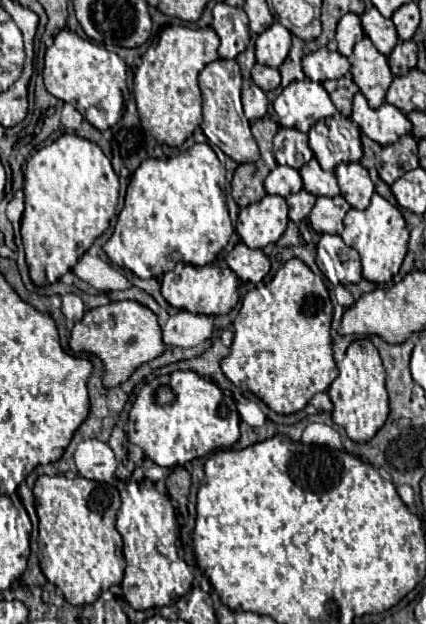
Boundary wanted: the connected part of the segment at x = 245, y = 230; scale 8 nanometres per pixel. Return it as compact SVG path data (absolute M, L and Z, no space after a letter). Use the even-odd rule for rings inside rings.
M266 195L262 201L240 209L236 231L252 249L276 243L286 231L288 205L280 195Z

